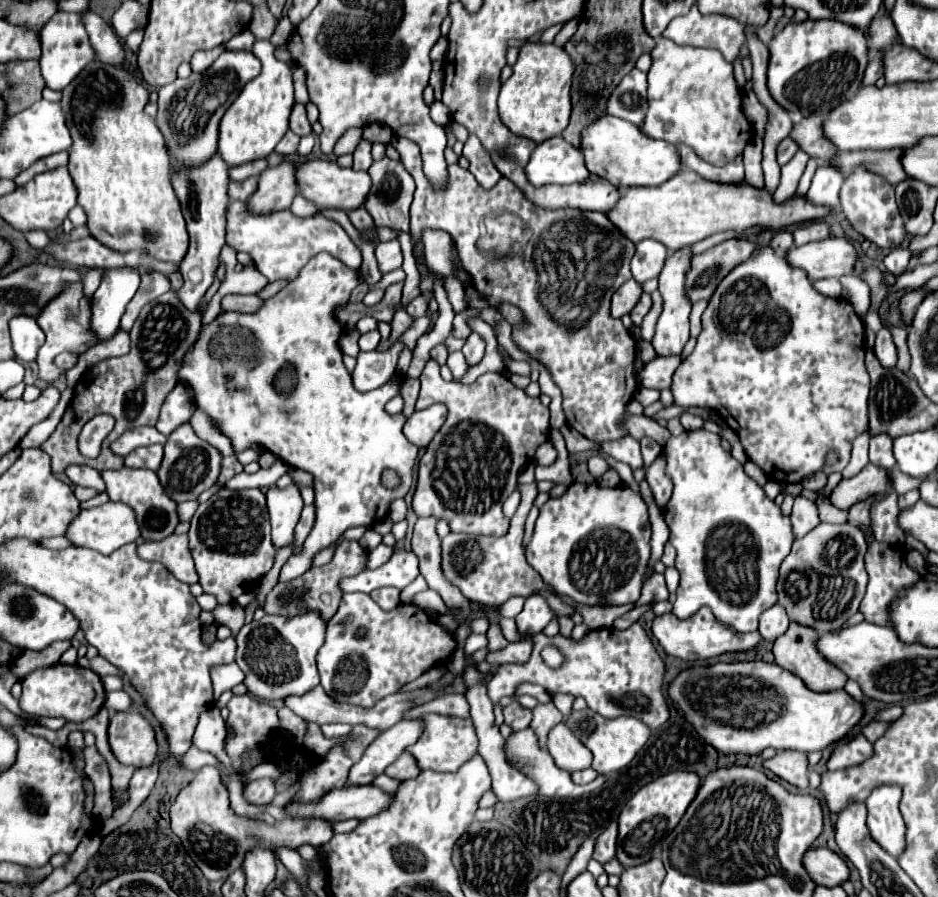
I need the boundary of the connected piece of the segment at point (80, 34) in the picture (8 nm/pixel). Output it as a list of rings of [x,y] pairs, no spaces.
[[[58,11],[40,31],[42,37],[42,57],[40,57],[40,67],[42,67],[42,77],[50,89],[62,91],[68,83],[76,79],[76,75],[90,65],[96,59],[94,47],[90,45],[82,13],[66,13]]]

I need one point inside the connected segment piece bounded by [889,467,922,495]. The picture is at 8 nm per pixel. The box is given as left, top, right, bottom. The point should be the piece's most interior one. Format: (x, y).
(901, 483)

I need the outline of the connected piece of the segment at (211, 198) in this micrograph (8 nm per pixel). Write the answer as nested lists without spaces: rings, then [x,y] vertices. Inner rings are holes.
[[[216,153],[206,163],[198,167],[184,167],[172,175],[172,187],[182,205],[182,213],[188,225],[190,249],[180,263],[180,273],[184,277],[184,287],[178,291],[178,297],[188,305],[188,309],[198,309],[206,289],[210,287],[214,273],[220,265],[220,249],[224,247],[226,237],[226,207],[228,207],[228,165]]]

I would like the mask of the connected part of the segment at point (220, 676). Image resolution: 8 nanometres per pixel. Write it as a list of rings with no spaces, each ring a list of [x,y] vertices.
[[[236,663],[214,667],[214,669],[212,669],[214,705],[216,705],[222,691],[226,691],[226,689],[232,689],[234,685],[238,685],[238,683],[242,683],[242,681],[244,681],[242,669],[240,669]]]

